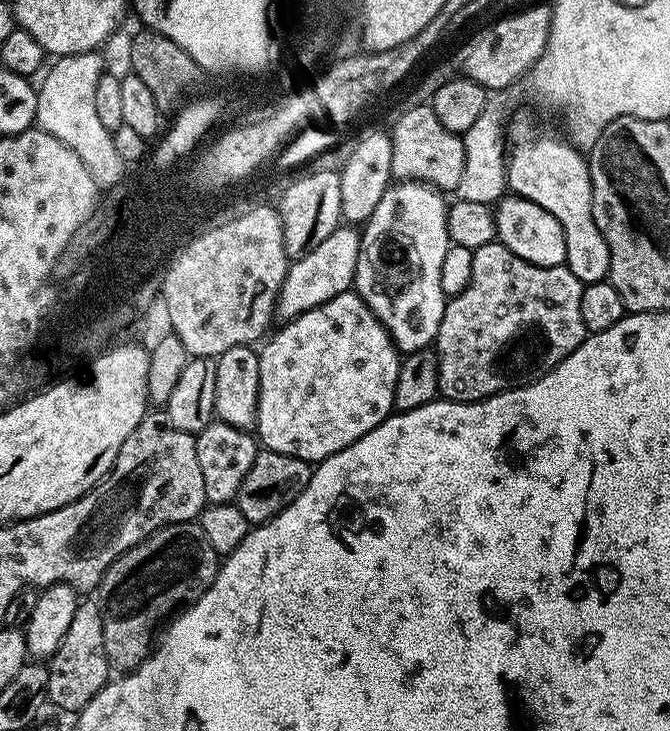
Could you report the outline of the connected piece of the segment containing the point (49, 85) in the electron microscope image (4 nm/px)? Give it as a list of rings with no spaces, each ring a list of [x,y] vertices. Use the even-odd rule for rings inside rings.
[[[99,51],[78,54],[77,56],[61,56],[55,61],[56,64],[52,69],[49,67],[43,73],[44,81],[38,84],[37,91],[37,110],[35,123],[43,132],[54,134],[58,142],[66,140],[109,140],[113,133],[106,127],[102,126],[94,107],[94,89],[98,84],[98,78],[105,75],[104,60],[100,57]]]

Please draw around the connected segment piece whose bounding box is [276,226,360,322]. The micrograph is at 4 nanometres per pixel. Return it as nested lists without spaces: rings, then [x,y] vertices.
[[[341,226],[318,246],[309,248],[303,256],[293,259],[288,265],[288,273],[276,296],[276,316],[281,321],[293,320],[296,316],[306,314],[330,298],[349,291],[353,287],[354,270],[358,266],[360,253],[360,232],[352,226]]]

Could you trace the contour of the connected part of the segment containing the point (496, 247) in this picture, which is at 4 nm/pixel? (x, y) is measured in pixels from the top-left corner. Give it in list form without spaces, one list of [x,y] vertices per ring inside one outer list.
[[[499,242],[472,249],[470,282],[466,286],[466,290],[462,290],[462,294],[451,297],[445,303],[444,313],[442,314],[442,326],[438,326],[438,334],[434,341],[434,351],[437,356],[437,386],[439,395],[445,400],[473,404],[476,400],[484,400],[486,397],[493,396],[499,392],[533,384],[538,378],[545,376],[547,372],[553,372],[584,341],[585,336],[589,335],[586,326],[582,322],[582,290],[584,286],[583,282],[578,278],[574,278],[574,274],[570,274],[570,270],[564,264],[559,264],[558,266],[534,266],[530,262],[518,258],[518,254],[514,254],[509,248]]]

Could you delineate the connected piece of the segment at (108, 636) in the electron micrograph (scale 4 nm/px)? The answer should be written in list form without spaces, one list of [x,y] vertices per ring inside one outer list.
[[[191,520],[162,526],[119,556],[94,589],[94,599],[102,614],[102,638],[109,665],[120,668],[116,670],[121,673],[140,665],[152,653],[154,637],[161,625],[177,610],[195,604],[214,582],[221,563],[214,546],[202,534],[200,523]]]

